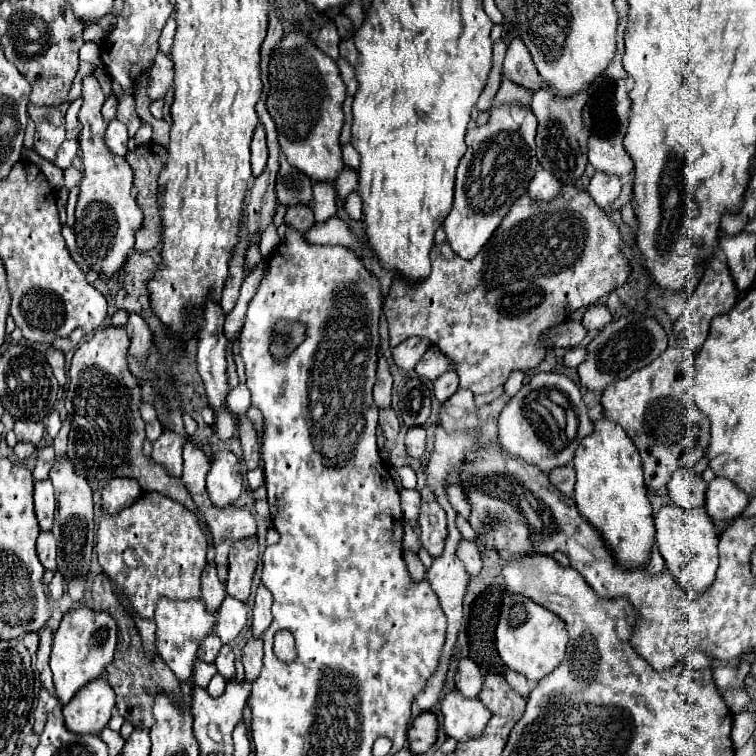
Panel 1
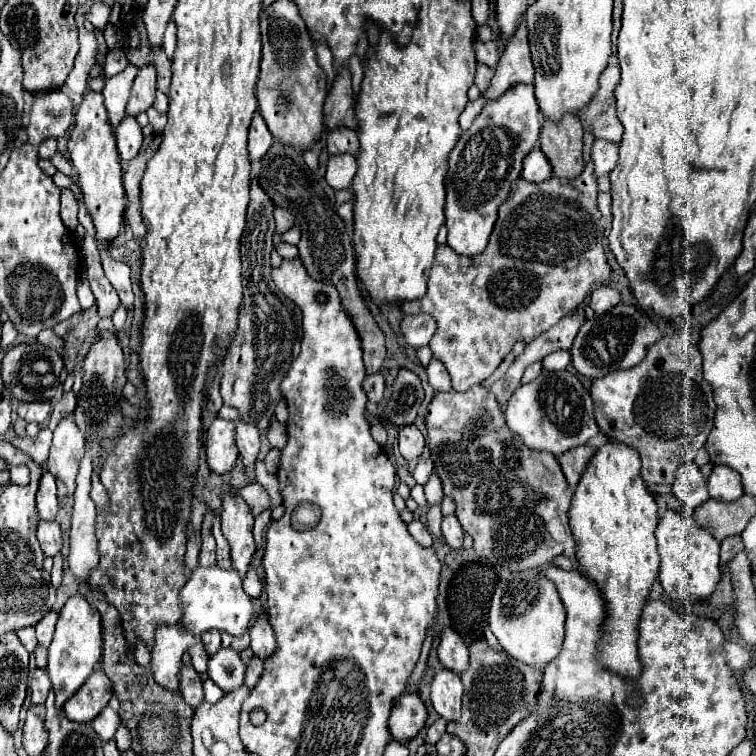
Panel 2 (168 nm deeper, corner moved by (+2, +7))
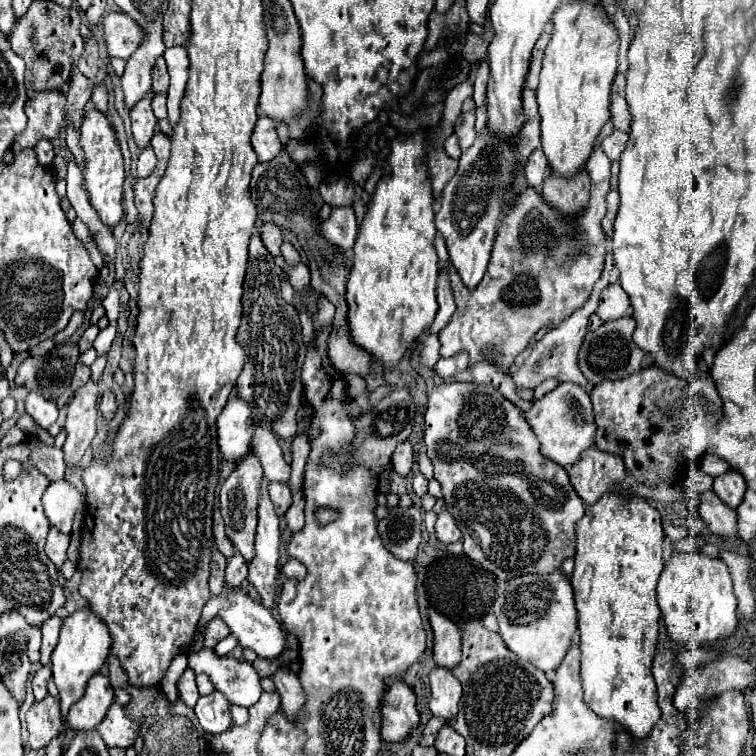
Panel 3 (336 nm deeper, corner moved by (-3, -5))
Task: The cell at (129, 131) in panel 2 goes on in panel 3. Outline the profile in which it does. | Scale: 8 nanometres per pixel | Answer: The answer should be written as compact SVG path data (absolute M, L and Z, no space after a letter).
M151 144L145 146L145 148L139 152L139 158L137 158L137 162L135 162L135 168L137 168L135 172L137 172L139 178L145 178L145 176L149 176L149 174L153 172L153 168L155 168L155 154L153 154Z

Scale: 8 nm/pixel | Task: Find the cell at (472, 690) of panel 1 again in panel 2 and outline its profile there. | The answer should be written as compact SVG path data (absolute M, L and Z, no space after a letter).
M452 628L442 630L438 644L438 658L446 668L450 668L456 674L460 674L468 666L468 646L464 644L462 636L456 630Z

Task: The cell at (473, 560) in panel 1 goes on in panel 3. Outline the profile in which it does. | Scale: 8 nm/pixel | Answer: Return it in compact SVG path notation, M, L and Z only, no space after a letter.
M443 510L443 512L437 516L435 536L437 536L437 540L441 540L443 544L453 544L453 542L459 542L459 540L461 540L461 530L457 528L453 516L451 516L447 510Z

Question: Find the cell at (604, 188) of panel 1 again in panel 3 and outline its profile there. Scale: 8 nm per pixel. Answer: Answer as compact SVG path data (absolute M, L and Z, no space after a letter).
M613 130L613 134L611 134L611 136L607 136L607 138L603 140L601 148L603 148L605 156L609 156L609 160L611 160L611 162L617 162L617 160L619 160L619 156L621 156L621 152L623 152L623 150L625 150L625 146L627 146L627 140L629 140L629 134L627 134L627 132Z

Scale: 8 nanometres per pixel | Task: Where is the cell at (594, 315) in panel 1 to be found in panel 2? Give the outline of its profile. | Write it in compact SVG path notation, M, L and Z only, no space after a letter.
M600 286L590 294L590 306L596 314L604 314L620 304L620 292L612 286Z

